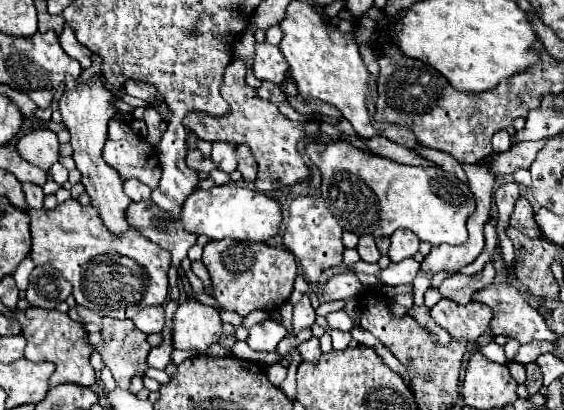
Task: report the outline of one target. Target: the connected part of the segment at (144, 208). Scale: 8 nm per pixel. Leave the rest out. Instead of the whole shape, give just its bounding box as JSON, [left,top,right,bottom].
[126,200,196,300]

